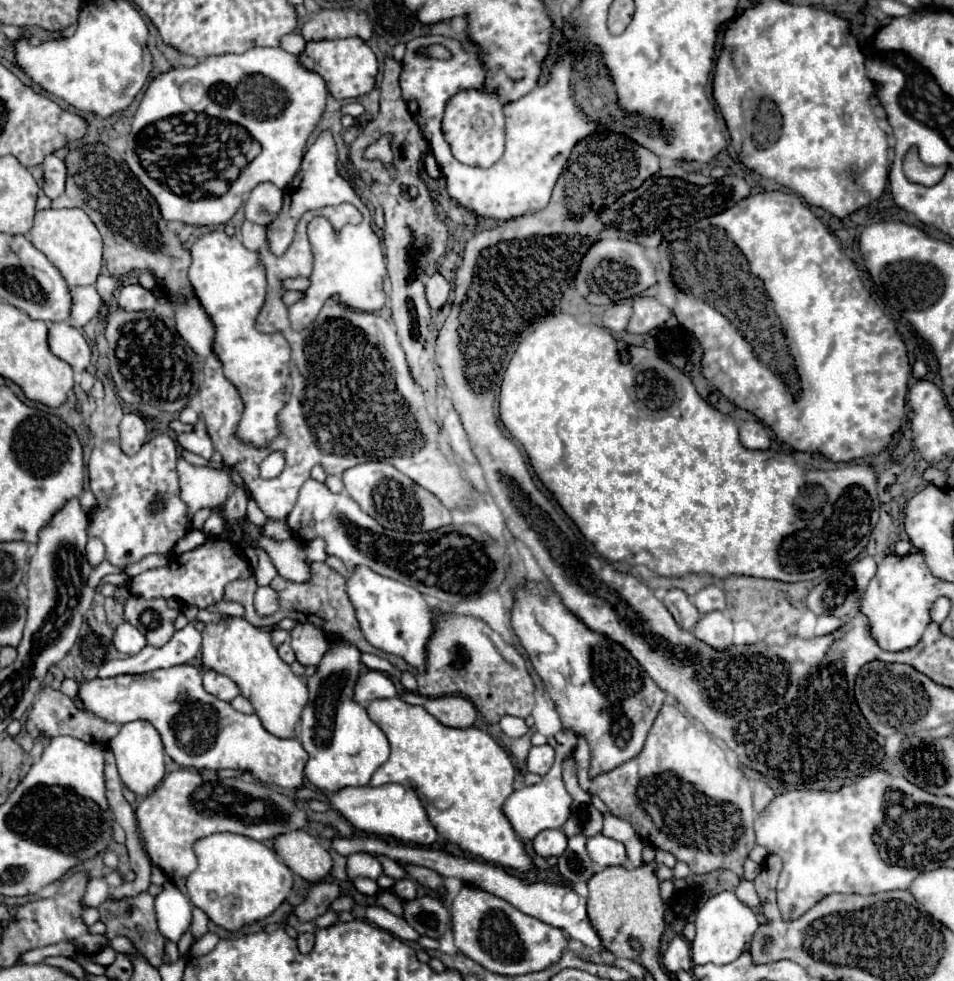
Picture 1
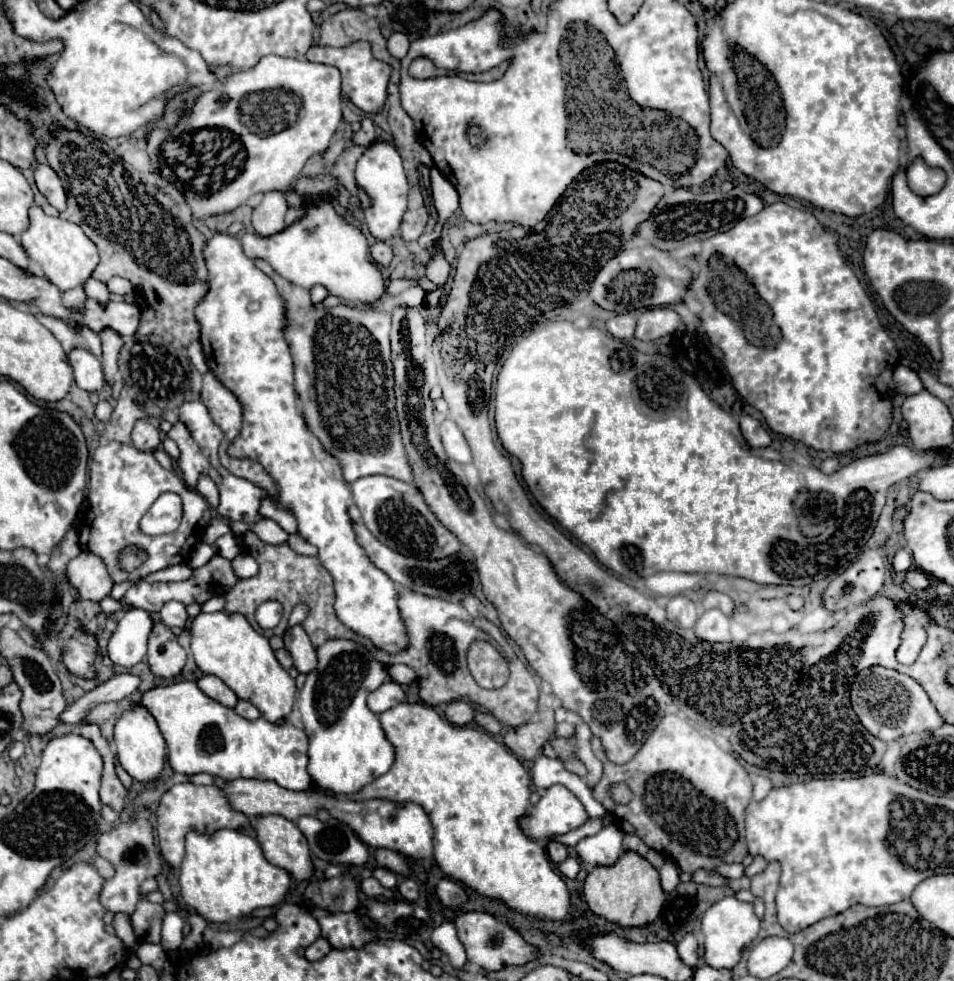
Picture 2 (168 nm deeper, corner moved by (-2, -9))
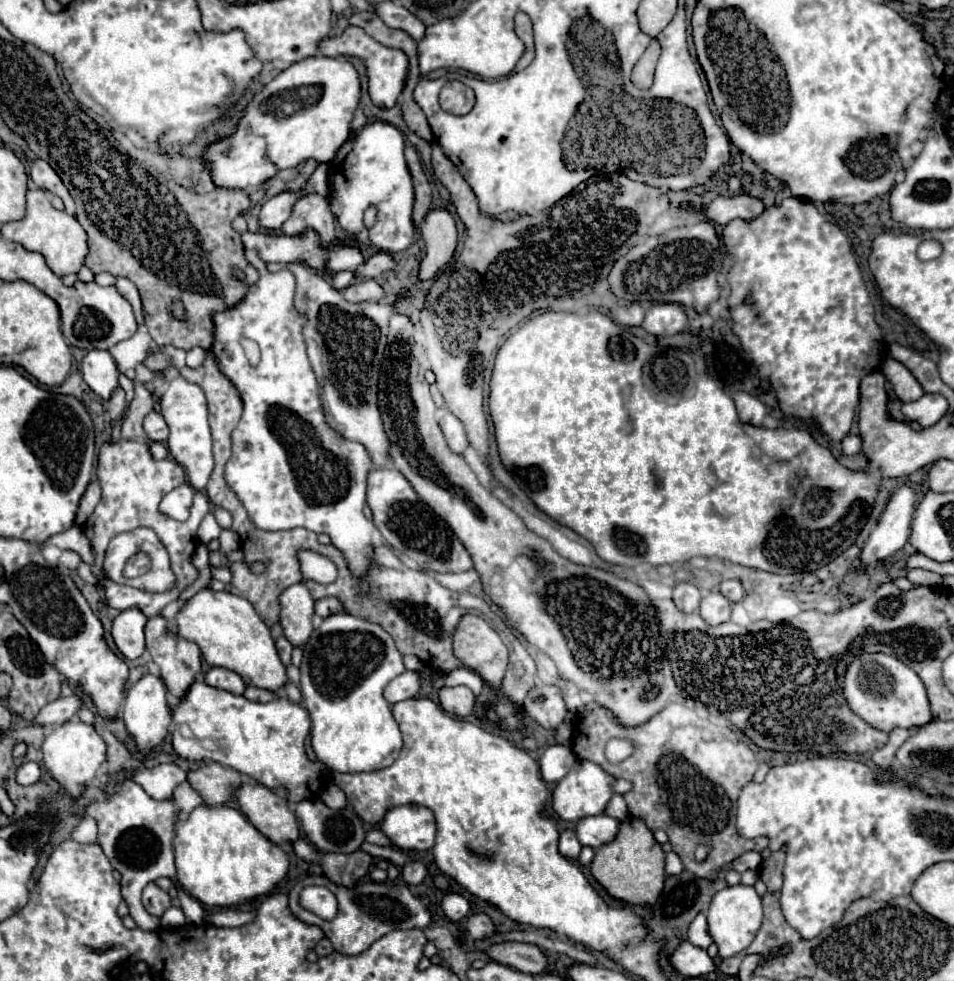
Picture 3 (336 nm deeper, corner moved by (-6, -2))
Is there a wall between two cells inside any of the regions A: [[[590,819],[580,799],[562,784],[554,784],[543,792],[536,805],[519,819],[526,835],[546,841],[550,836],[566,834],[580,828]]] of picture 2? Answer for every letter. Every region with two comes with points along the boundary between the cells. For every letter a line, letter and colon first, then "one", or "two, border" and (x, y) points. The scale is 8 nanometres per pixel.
A: one

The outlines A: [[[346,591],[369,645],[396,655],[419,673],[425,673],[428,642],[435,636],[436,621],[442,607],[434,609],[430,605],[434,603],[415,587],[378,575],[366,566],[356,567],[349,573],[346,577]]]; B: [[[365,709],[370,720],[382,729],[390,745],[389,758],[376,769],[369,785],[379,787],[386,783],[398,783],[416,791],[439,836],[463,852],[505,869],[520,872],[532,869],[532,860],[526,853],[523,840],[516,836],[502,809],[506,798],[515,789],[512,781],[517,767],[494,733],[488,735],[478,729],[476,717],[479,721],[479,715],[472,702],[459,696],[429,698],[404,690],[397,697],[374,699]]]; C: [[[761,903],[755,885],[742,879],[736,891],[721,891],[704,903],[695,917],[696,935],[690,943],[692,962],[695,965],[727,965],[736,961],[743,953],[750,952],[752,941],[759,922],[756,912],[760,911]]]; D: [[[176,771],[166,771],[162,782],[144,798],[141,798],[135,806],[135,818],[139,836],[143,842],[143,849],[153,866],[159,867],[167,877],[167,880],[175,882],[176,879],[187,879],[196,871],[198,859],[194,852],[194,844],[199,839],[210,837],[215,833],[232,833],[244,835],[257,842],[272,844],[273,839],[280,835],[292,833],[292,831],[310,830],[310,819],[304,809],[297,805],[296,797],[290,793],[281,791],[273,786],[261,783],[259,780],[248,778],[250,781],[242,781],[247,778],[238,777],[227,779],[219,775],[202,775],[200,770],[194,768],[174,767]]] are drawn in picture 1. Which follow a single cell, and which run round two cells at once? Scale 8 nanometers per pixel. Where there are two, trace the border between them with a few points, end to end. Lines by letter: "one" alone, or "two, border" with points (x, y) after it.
A: one
B: two, border (400, 695), (409, 704), (424, 706), (446, 726), (465, 728), (476, 725)
C: two, border (735, 892), (735, 895), (740, 900), (757, 911)
D: one

